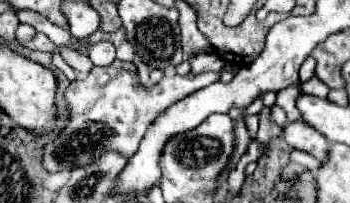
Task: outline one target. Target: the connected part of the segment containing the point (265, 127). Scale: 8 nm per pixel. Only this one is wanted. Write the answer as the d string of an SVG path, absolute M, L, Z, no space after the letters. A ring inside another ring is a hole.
M261 109L259 111L259 131L257 131L257 141L269 143L273 139L277 139L281 127L277 123L271 121L271 109Z

